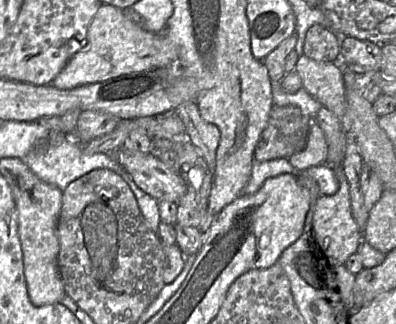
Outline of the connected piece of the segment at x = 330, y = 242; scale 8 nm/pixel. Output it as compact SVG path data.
M342 165L333 166L333 171L340 186L335 194L318 197L313 217L313 232L319 248L331 261L345 263L358 251L363 241L363 234L352 214L350 187Z

